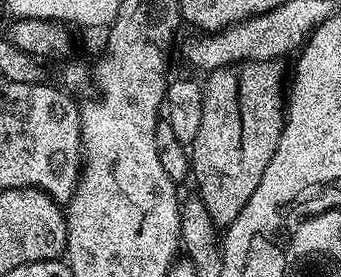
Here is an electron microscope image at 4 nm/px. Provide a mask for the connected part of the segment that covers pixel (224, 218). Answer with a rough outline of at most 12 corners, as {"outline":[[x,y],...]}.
{"outline":[[273,61],[205,74],[192,165],[215,226],[282,138]]}

